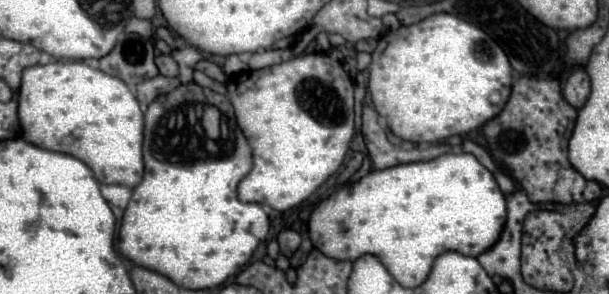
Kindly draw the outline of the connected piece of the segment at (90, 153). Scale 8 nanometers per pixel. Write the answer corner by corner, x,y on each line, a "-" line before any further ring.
100,59
70,62
52,62
46,66
30,66
22,72
22,86
18,96
18,119
21,136
26,142
82,158
98,178
100,184
122,184
134,188
142,180
143,162
143,111
130,92
130,88
116,76
100,70

